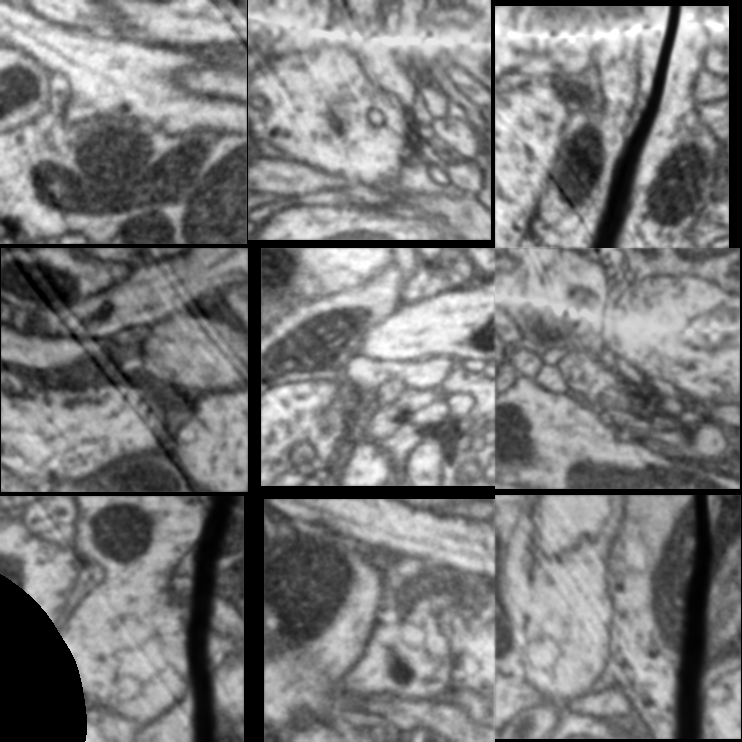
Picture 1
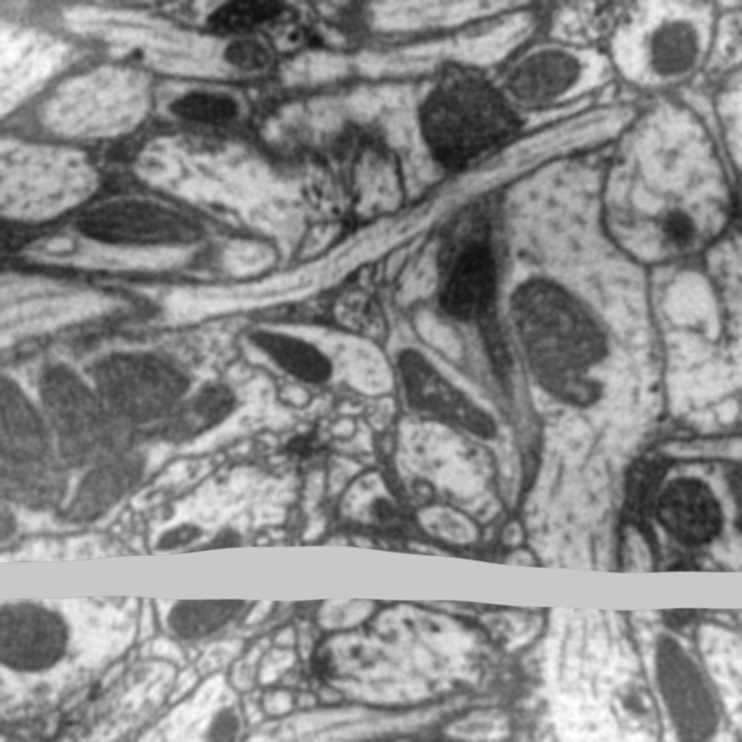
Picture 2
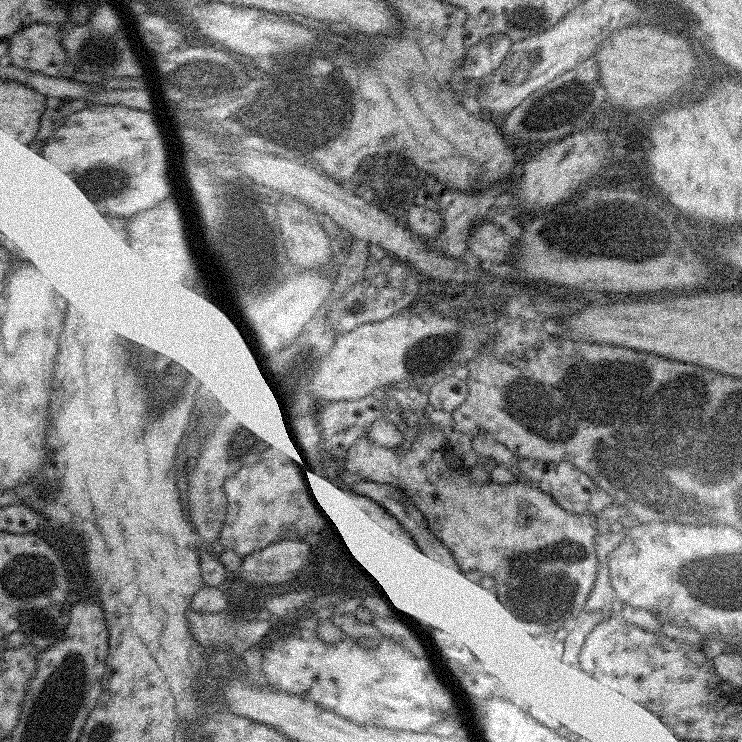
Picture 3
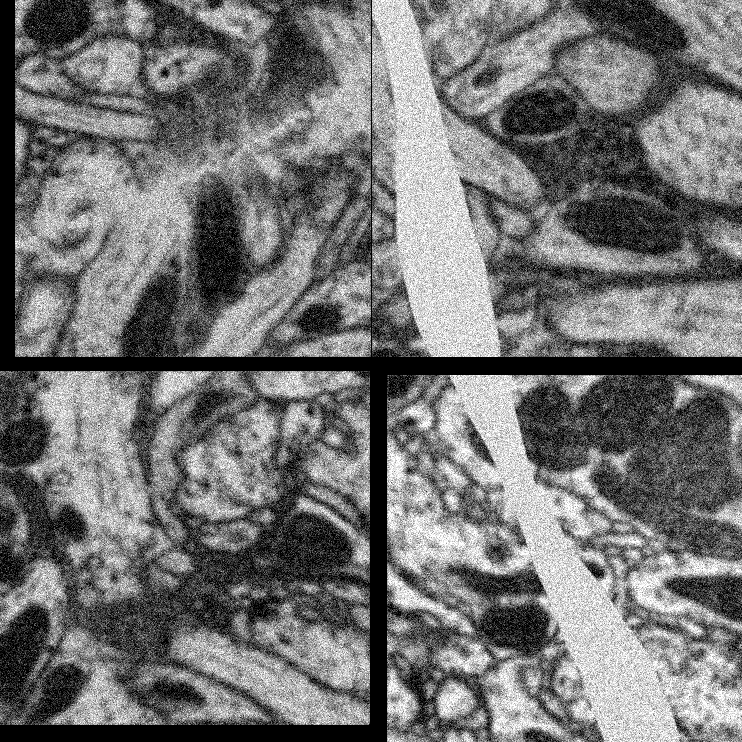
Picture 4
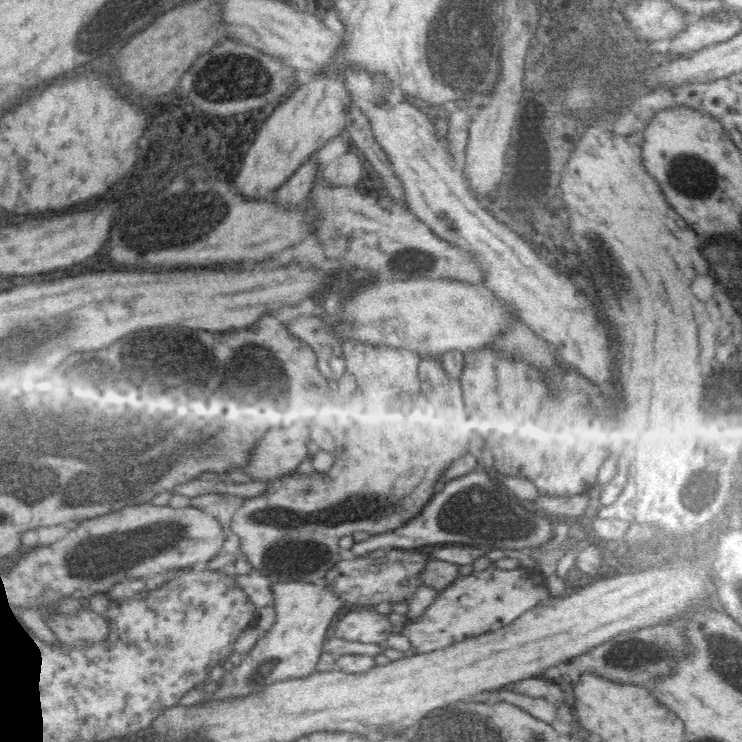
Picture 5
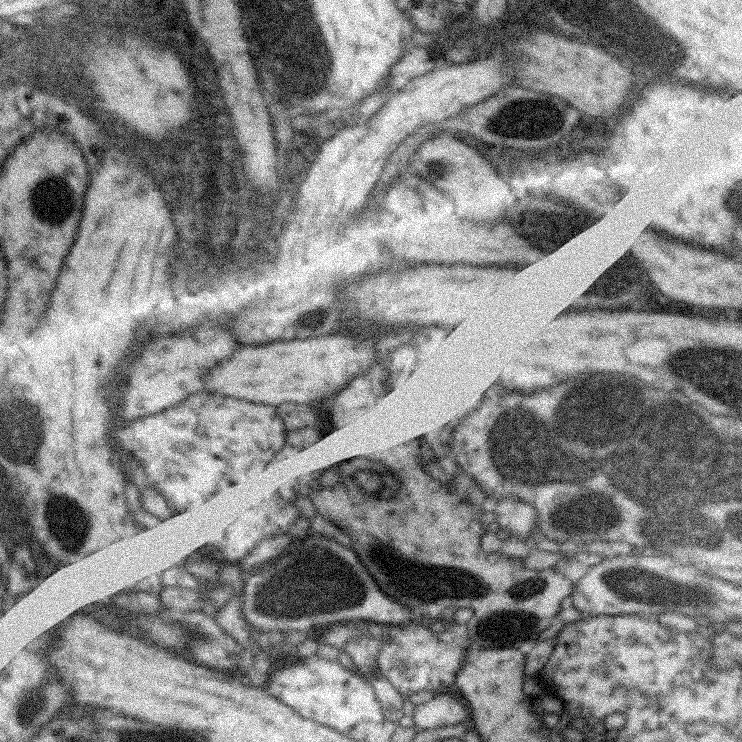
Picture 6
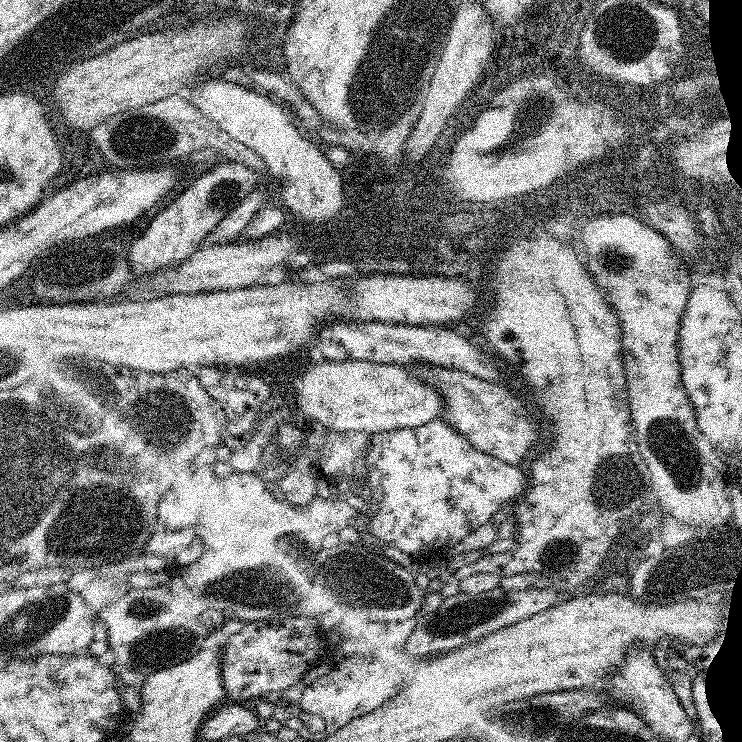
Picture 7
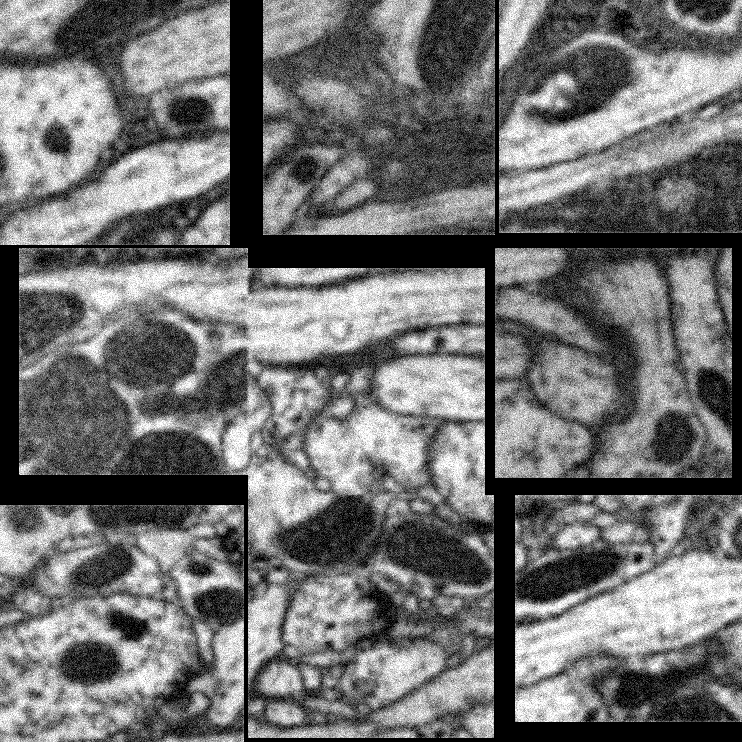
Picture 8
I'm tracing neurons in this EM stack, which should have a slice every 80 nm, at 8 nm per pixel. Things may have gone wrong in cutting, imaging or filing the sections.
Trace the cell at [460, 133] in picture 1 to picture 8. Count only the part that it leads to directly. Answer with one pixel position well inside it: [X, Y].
[279, 679]

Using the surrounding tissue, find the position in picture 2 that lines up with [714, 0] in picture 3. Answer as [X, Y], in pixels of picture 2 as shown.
[45, 40]

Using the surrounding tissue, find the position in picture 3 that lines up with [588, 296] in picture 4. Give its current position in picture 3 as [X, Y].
[550, 306]

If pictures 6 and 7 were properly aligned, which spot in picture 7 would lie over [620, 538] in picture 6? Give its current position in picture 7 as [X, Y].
[52, 561]

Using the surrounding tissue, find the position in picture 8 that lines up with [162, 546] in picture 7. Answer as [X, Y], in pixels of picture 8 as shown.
[207, 514]

